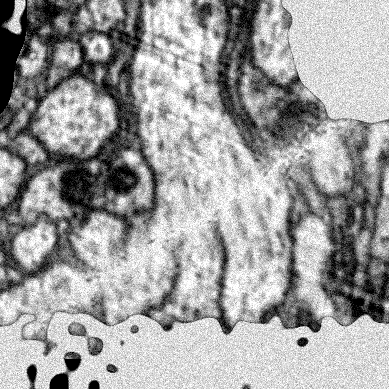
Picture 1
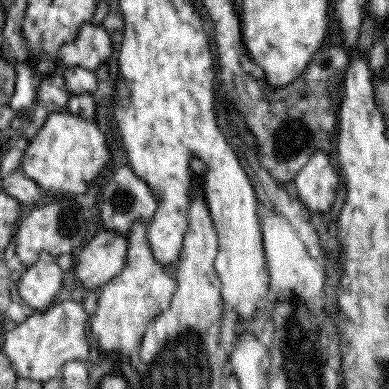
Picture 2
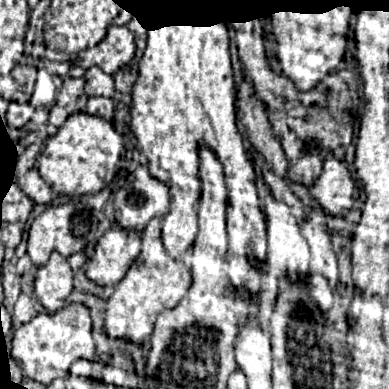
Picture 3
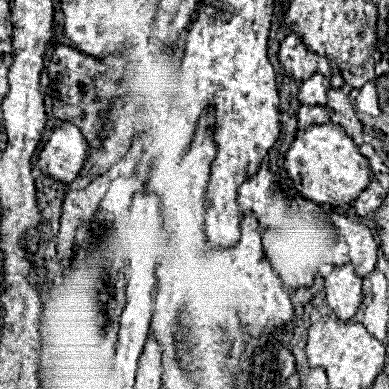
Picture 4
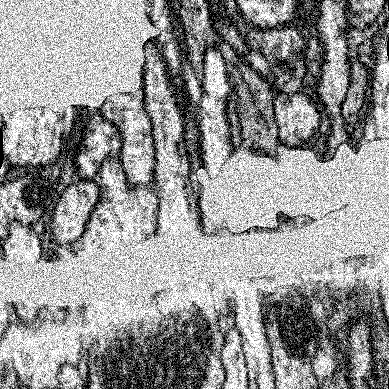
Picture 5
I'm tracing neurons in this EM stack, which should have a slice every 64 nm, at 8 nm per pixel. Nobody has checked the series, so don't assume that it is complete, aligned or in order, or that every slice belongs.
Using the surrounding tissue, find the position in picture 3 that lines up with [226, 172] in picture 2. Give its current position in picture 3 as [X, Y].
[241, 181]

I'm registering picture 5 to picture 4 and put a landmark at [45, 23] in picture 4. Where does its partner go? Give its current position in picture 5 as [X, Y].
[312, 7]

